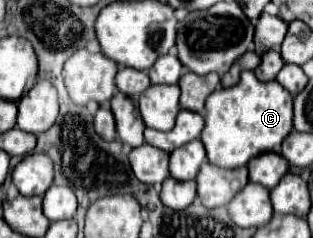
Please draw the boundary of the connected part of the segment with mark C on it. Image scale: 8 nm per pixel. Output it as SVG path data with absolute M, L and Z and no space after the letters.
M250 70L240 74L240 82L232 88L214 90L206 100L206 126L202 130L202 142L208 154L210 164L220 168L240 168L246 166L250 158L264 154L264 152L280 152L282 140L292 130L292 96L286 92L276 80L274 82L260 82Z

